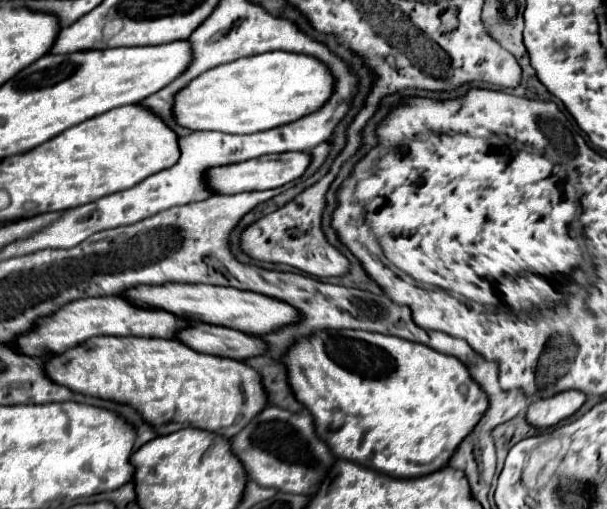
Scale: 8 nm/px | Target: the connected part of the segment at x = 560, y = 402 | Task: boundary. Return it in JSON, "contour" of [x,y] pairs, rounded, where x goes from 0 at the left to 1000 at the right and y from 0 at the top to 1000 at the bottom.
{"contour":[[[951,766],[924,770],[901,786],[885,786],[871,798],[868,829],[885,841],[895,841],[895,845],[911,841],[921,829],[941,821],[964,794],[964,786],[967,786],[967,778]]]}

